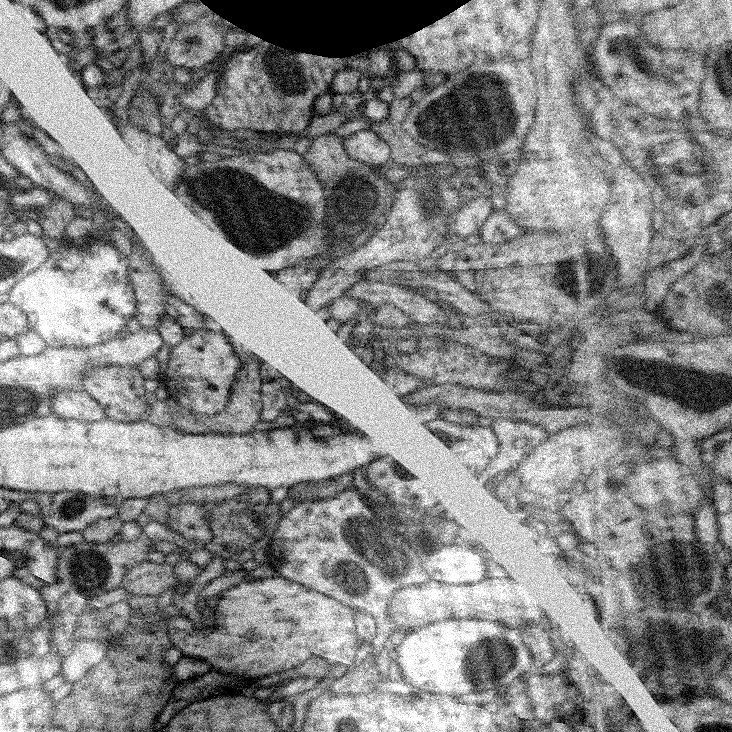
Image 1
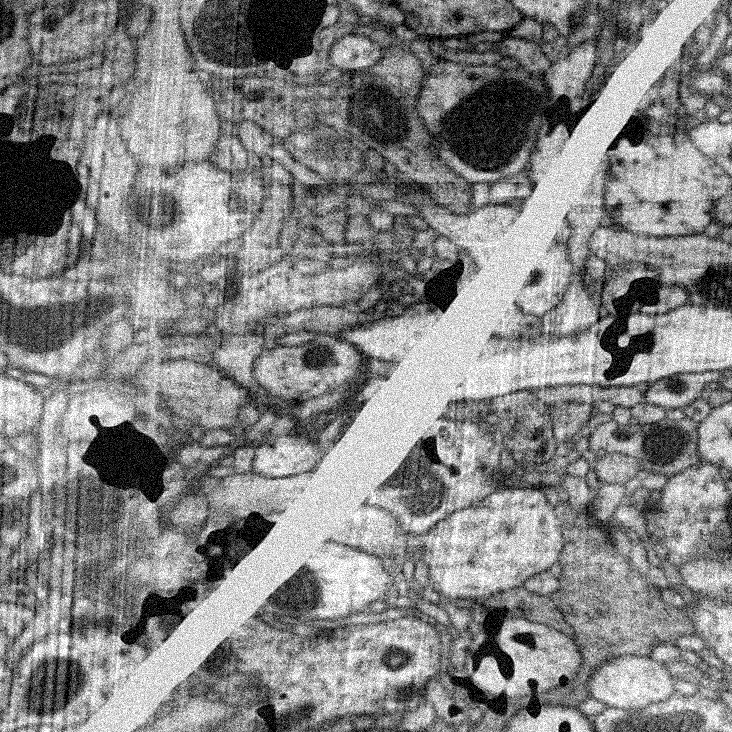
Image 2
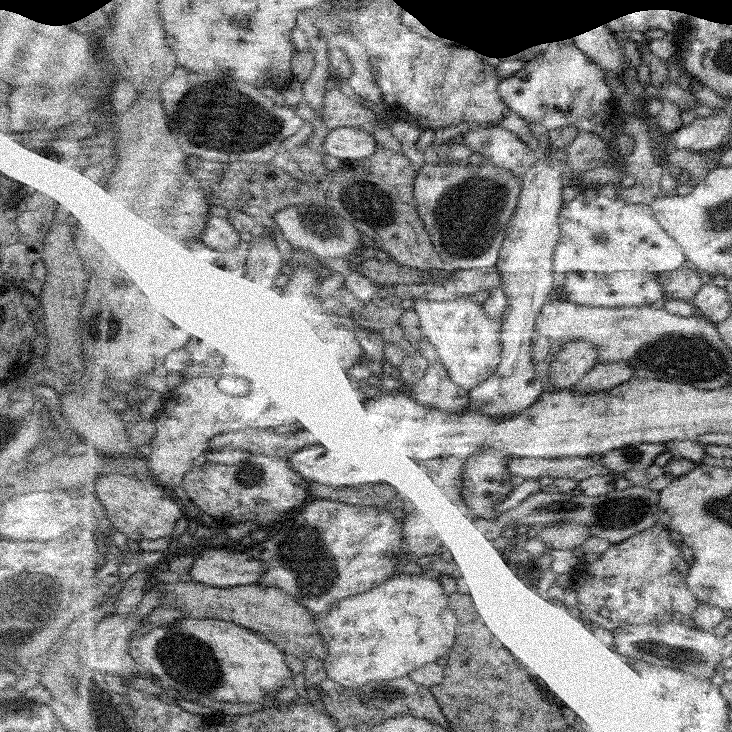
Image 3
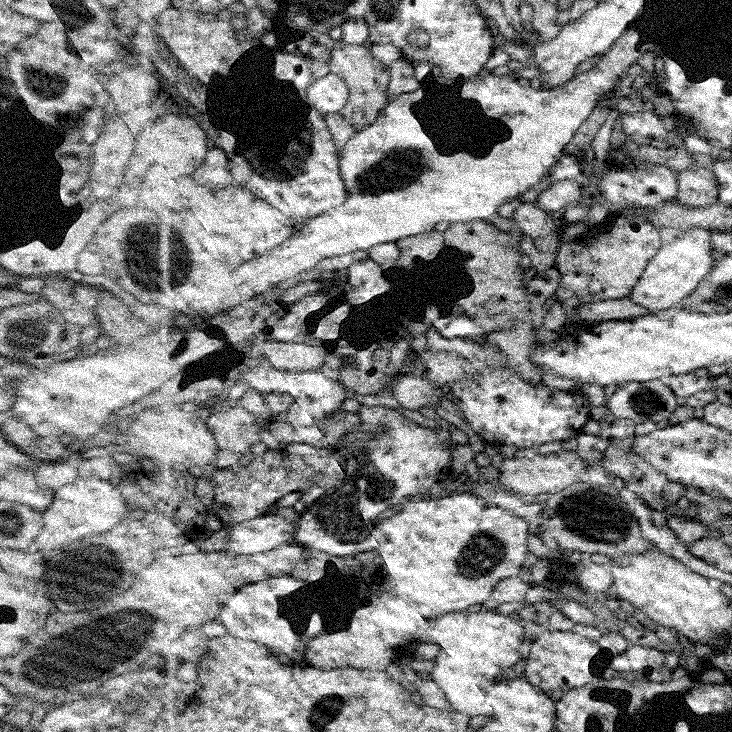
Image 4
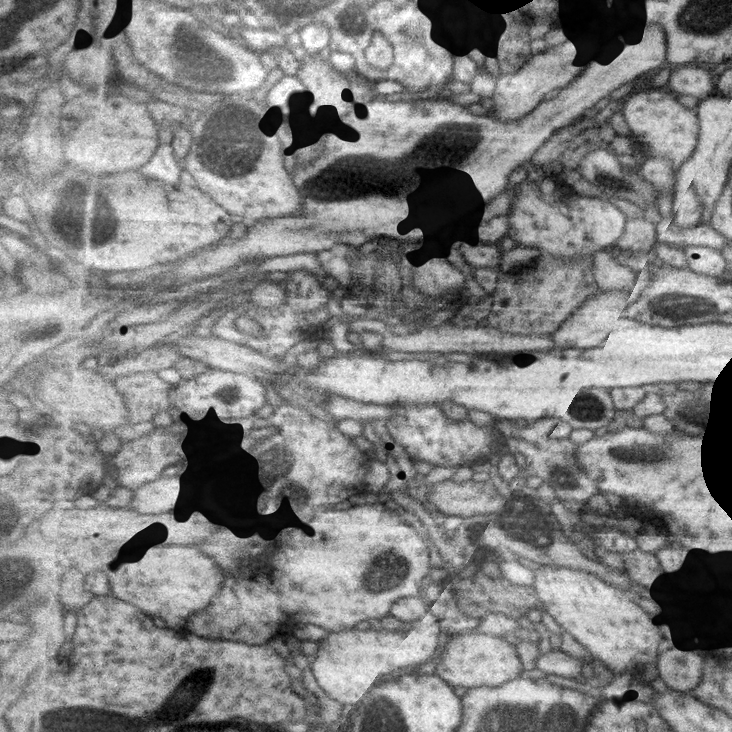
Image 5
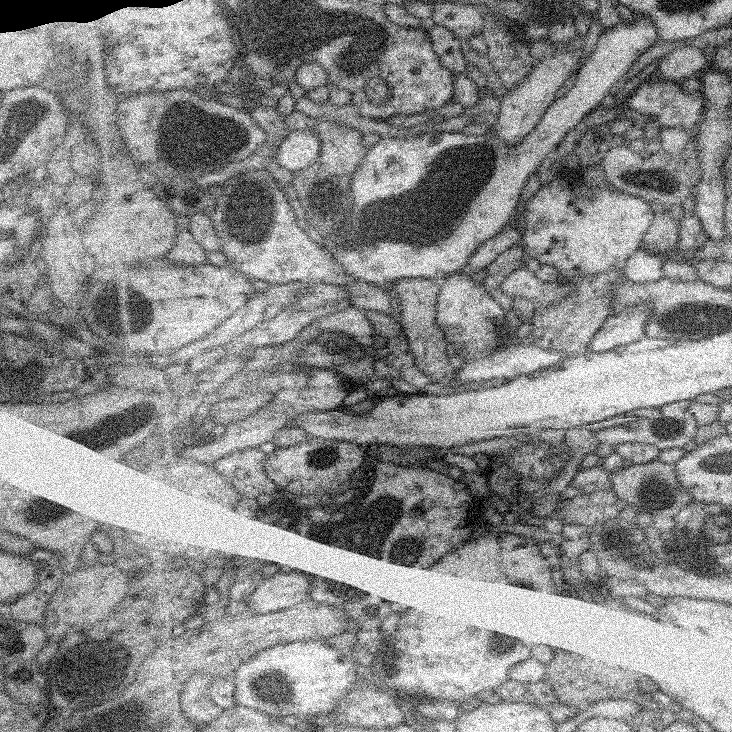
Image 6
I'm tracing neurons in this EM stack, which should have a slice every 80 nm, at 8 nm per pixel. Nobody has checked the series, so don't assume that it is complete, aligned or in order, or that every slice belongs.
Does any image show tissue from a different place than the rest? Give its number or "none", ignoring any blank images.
none

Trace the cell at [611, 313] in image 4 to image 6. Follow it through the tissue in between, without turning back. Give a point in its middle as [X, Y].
[514, 362]

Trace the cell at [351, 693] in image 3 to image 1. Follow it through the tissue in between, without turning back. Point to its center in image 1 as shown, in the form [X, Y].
[209, 684]

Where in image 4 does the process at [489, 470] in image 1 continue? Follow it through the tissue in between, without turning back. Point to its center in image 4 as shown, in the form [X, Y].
[236, 430]

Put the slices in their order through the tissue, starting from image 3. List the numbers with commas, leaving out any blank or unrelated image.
3, 2, 1, 6, 5, 4

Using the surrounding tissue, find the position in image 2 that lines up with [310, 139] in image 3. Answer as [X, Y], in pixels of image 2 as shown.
[319, 47]

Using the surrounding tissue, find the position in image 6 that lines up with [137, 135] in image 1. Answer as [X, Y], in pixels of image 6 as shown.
[531, 94]

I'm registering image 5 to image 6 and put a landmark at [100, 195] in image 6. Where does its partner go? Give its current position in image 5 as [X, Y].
[89, 100]

